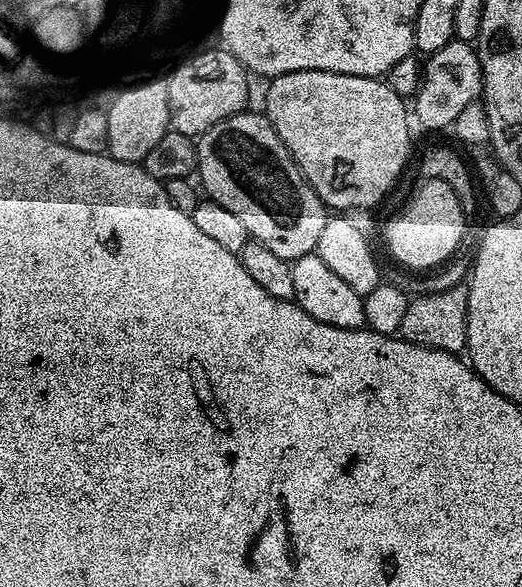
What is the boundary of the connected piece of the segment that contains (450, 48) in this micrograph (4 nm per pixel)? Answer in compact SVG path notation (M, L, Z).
M453 39L429 56L426 62L422 69L420 88L414 97L416 103L412 105L414 115L428 129L447 130L451 128L454 118L483 92L480 56L473 44Z

